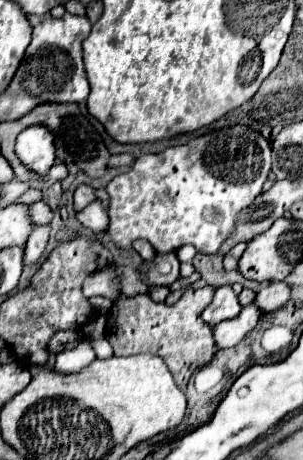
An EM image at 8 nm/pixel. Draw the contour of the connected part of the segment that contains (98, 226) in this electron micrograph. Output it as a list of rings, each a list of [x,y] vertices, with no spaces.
[[[94,201],[88,207],[84,207],[82,211],[78,211],[76,219],[78,219],[78,223],[82,227],[92,229],[96,233],[106,231],[106,227],[108,227],[108,215],[106,215],[106,211],[102,207],[102,201]]]

